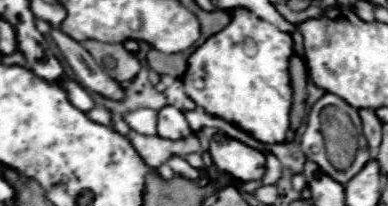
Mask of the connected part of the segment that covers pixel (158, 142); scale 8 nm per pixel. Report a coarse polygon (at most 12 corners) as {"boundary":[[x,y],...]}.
{"boundary":[[130,130],[126,138],[152,170],[200,152],[196,134],[172,142]]}

